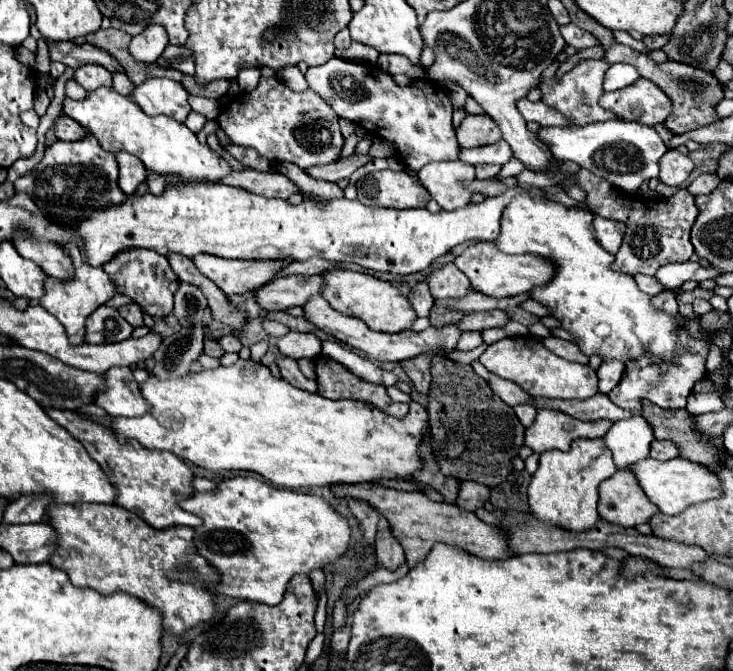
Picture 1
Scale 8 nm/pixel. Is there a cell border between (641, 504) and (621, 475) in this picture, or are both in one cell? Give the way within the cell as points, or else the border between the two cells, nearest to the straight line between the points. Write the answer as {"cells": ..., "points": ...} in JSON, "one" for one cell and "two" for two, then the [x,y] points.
{"cells":"one","points":[[632,485]]}

